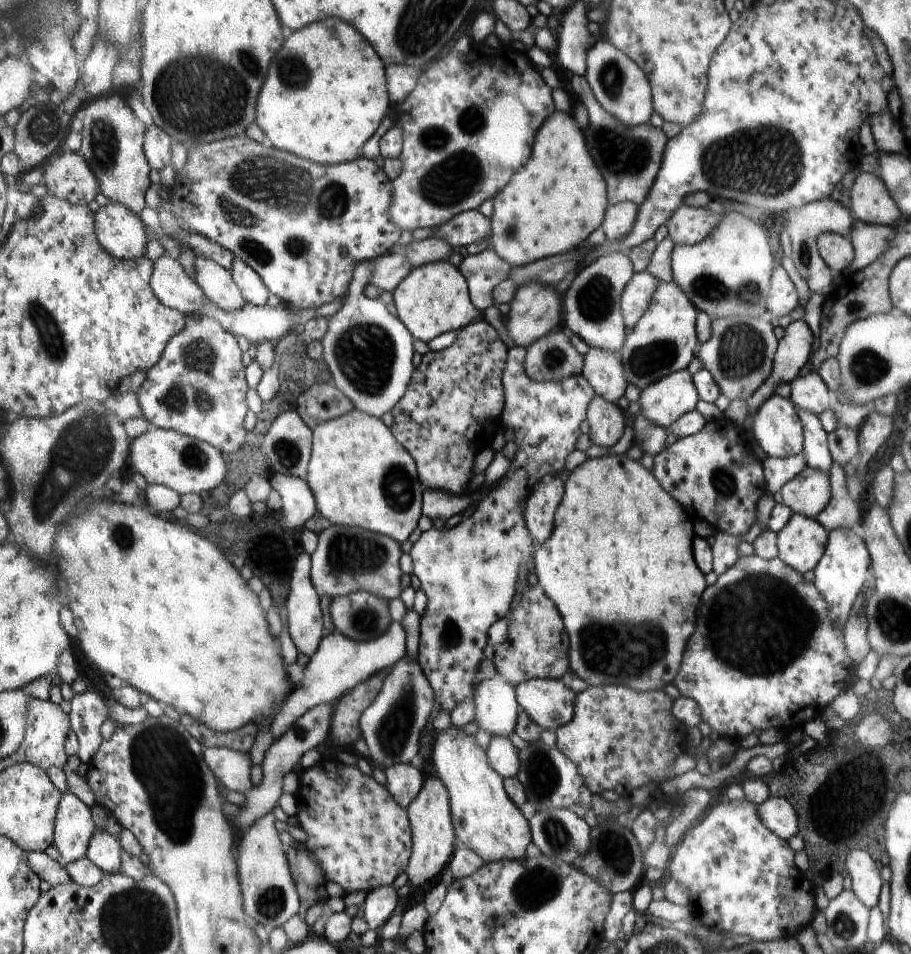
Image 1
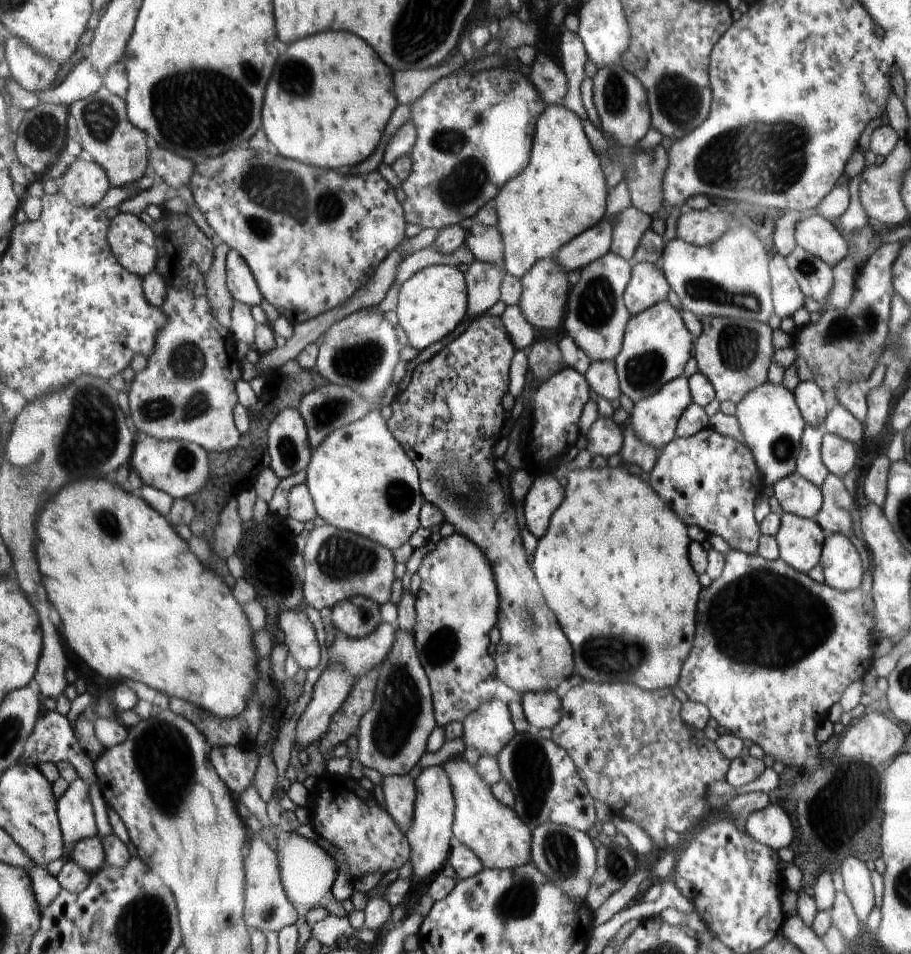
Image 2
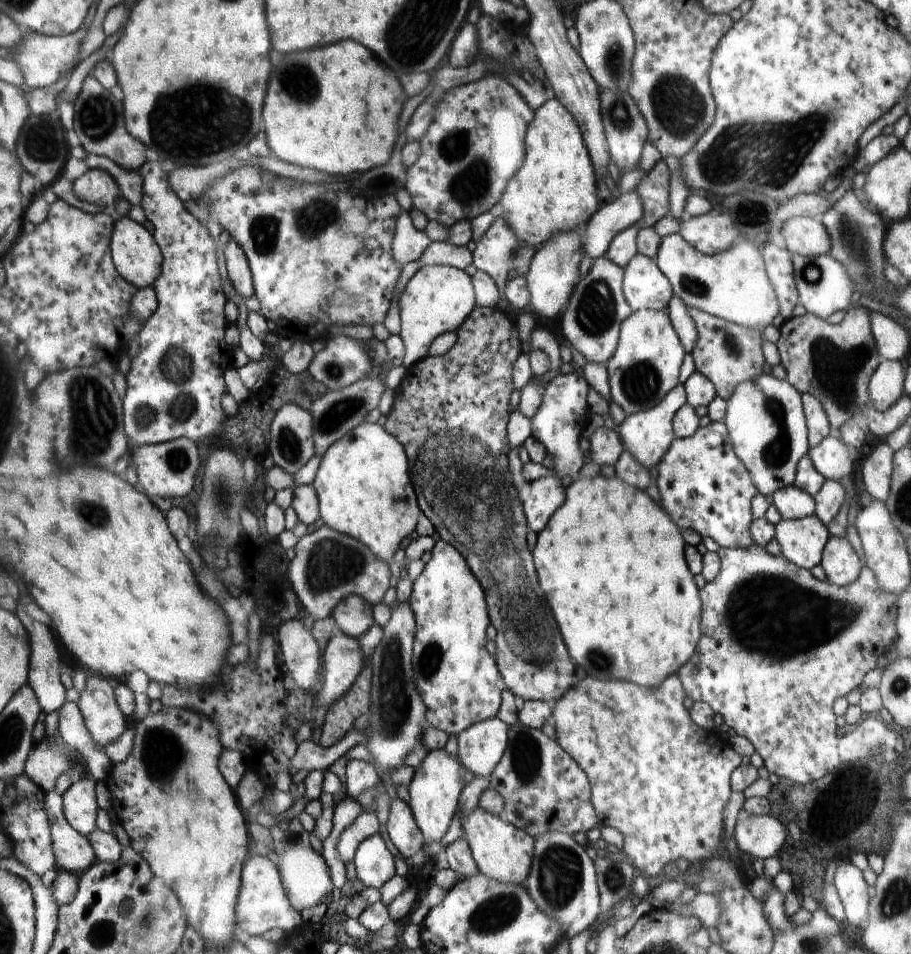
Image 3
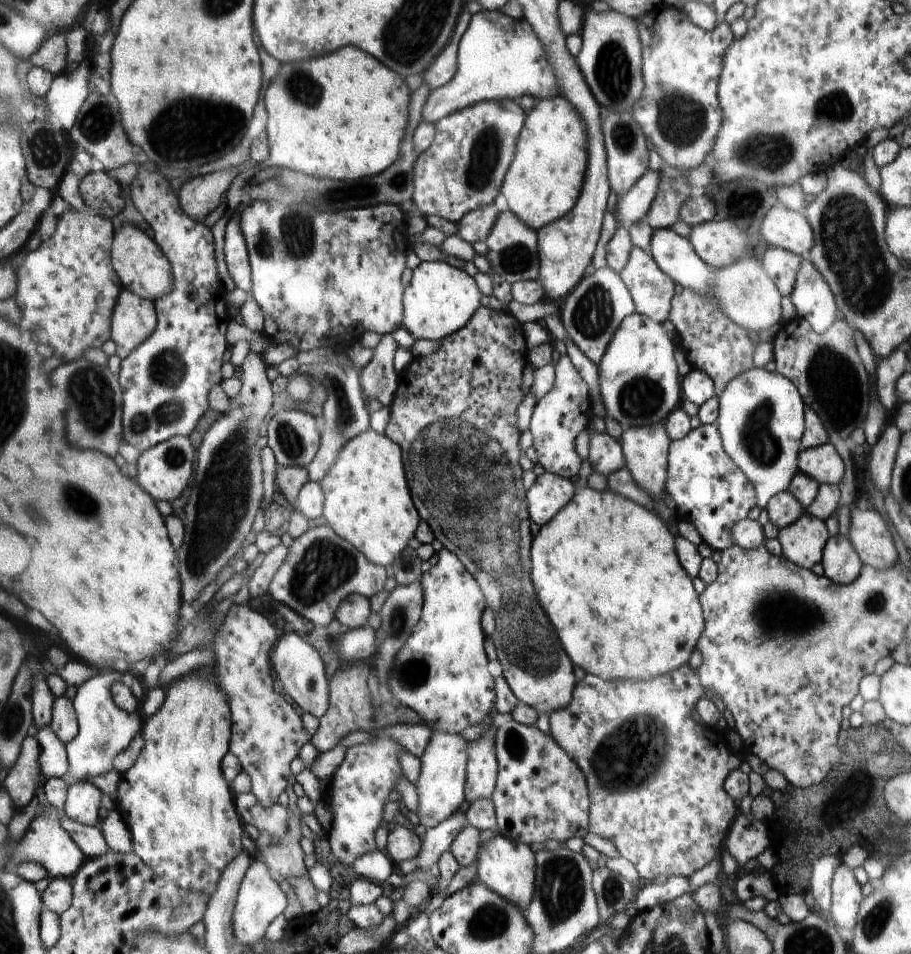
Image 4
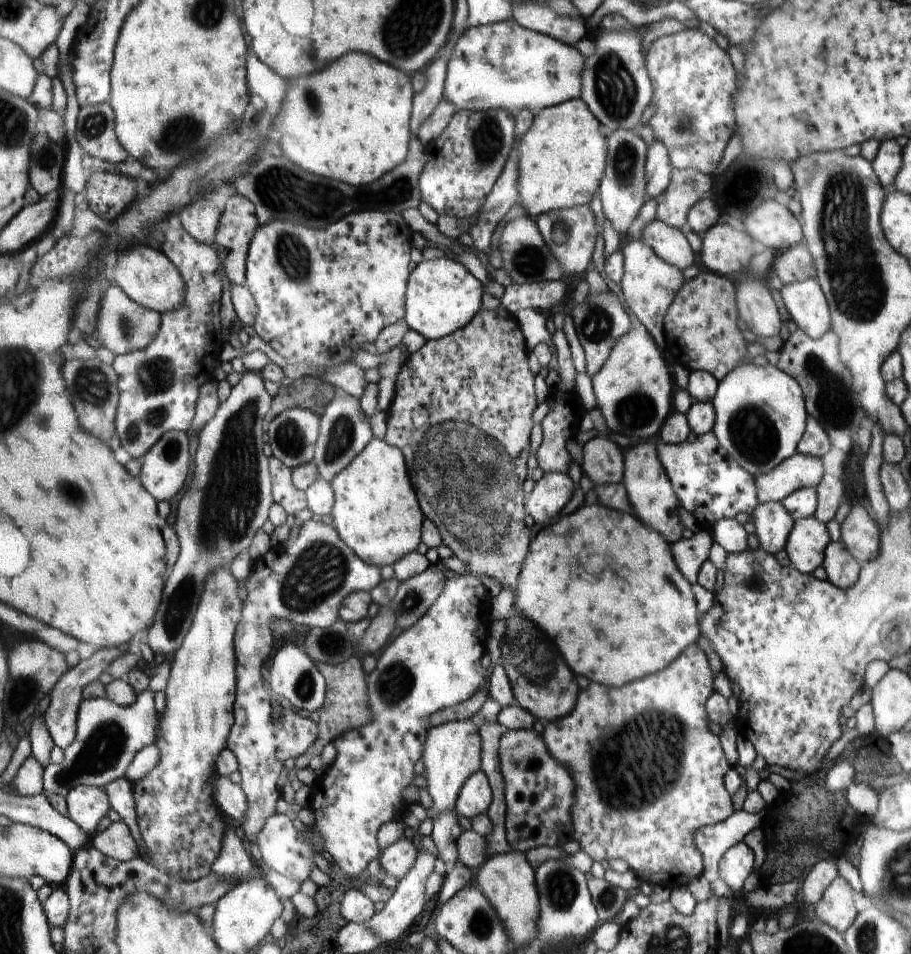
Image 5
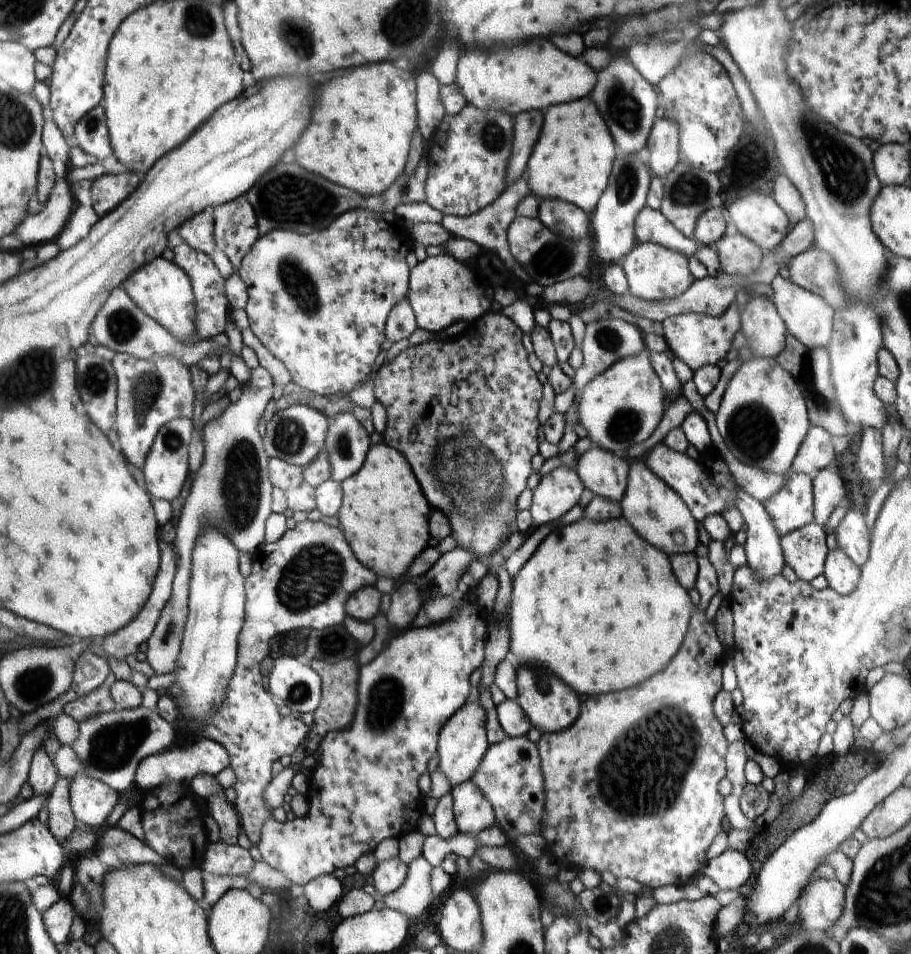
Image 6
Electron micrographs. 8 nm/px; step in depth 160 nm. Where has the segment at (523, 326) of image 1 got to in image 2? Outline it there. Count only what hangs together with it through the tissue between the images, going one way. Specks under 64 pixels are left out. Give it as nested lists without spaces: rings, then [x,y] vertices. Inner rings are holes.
[[[542,259],[534,268],[521,279],[524,290],[518,304],[524,319],[535,329],[554,330],[562,322],[562,310],[569,302],[568,280],[566,272],[552,259]]]

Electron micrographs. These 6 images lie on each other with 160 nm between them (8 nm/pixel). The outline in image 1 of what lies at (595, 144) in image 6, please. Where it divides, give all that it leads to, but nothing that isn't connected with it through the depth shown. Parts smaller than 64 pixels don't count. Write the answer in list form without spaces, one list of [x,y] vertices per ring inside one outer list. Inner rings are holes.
[[[554,112],[538,132],[538,144],[534,144],[534,156],[530,156],[530,164],[518,176],[514,176],[514,184],[505,187],[493,197],[494,214],[492,214],[493,236],[490,246],[511,266],[522,267],[526,264],[565,255],[576,251],[590,234],[605,221],[608,210],[608,182],[604,181],[600,170],[592,162],[586,140],[578,130],[576,118],[572,113]]]

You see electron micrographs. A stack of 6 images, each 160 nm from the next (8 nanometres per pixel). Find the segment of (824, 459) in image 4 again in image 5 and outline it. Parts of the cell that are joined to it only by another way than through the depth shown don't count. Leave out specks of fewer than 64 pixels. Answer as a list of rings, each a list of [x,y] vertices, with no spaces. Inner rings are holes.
[[[796,453],[776,469],[754,477],[758,502],[778,502],[799,488],[817,487],[824,475],[822,459]]]

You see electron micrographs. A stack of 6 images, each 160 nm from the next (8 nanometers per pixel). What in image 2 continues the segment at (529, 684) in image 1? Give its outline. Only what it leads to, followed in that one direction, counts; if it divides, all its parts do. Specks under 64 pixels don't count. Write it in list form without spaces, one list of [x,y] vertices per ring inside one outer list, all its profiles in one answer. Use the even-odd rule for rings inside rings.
[[[554,691],[525,693],[520,704],[529,726],[539,731],[554,729],[564,718],[564,706]]]

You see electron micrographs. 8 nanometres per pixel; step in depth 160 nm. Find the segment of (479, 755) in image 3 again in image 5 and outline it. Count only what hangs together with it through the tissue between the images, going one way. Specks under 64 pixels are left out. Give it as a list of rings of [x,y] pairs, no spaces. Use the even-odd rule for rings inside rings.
[[[480,770],[470,776],[465,786],[461,788],[461,794],[453,811],[471,819],[477,814],[487,814],[491,802],[491,786],[488,777]]]

